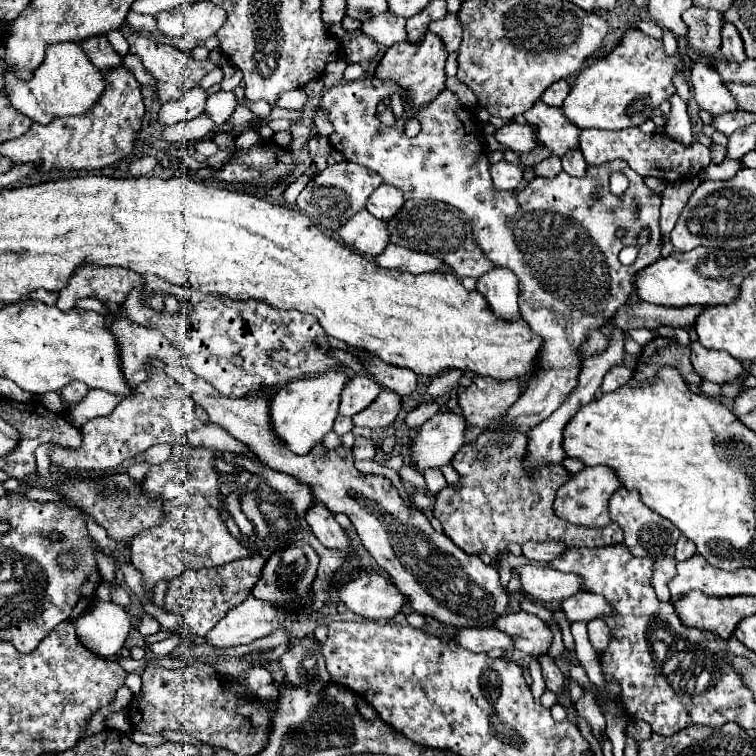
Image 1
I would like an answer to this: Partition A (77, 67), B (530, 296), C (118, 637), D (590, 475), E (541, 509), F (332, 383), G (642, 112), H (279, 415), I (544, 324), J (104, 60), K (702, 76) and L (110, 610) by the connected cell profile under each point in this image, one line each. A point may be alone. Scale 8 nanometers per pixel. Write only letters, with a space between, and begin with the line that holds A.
A
B I
C L
D
E
F H
G
J
K

